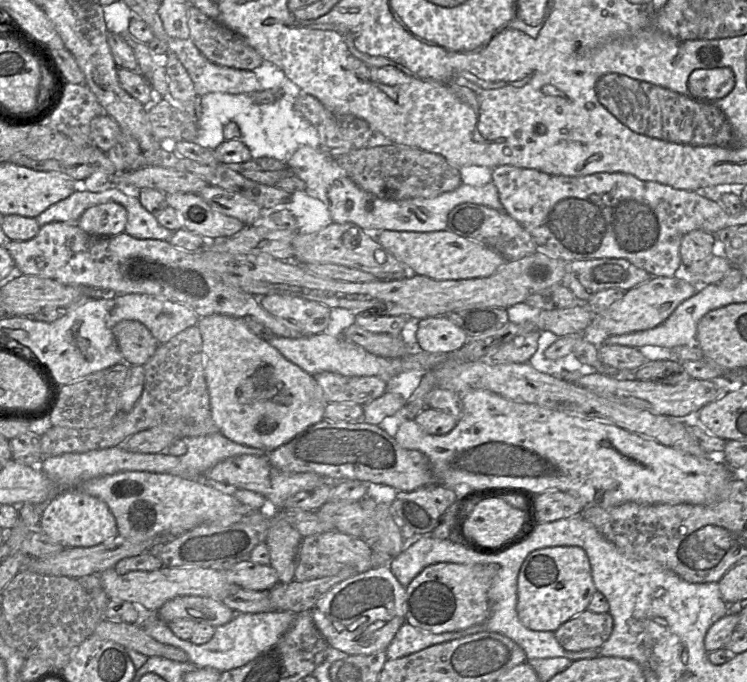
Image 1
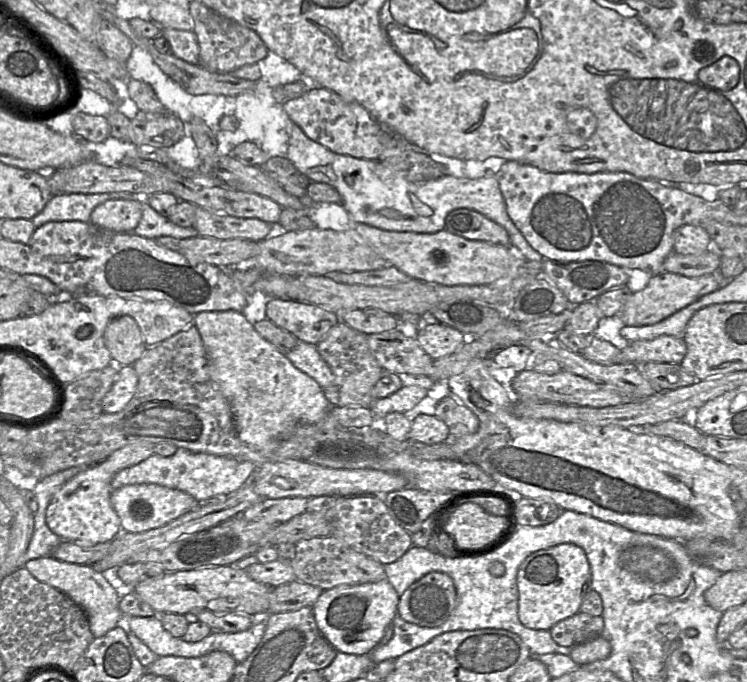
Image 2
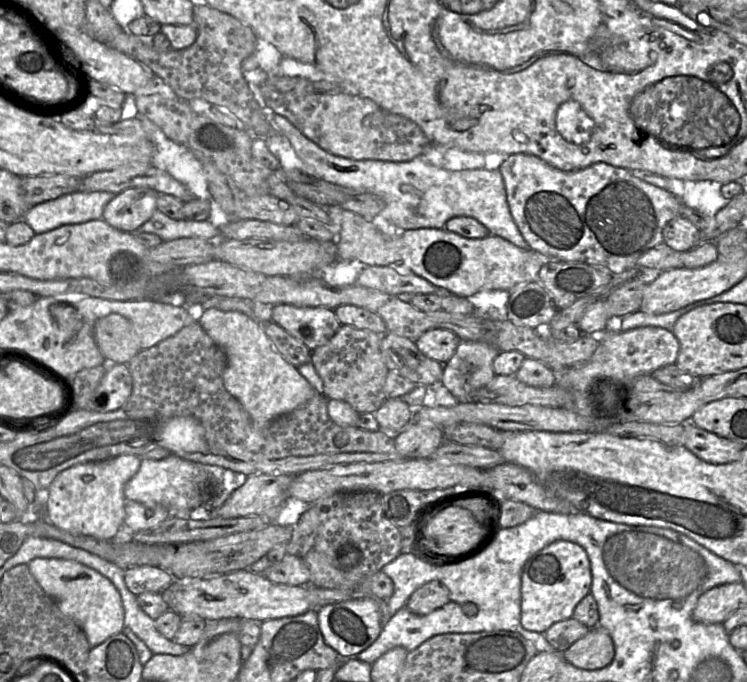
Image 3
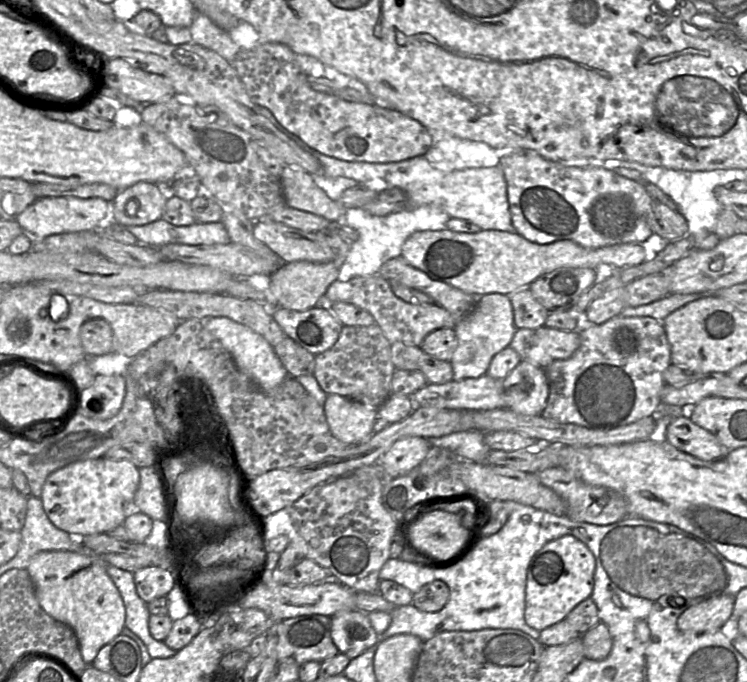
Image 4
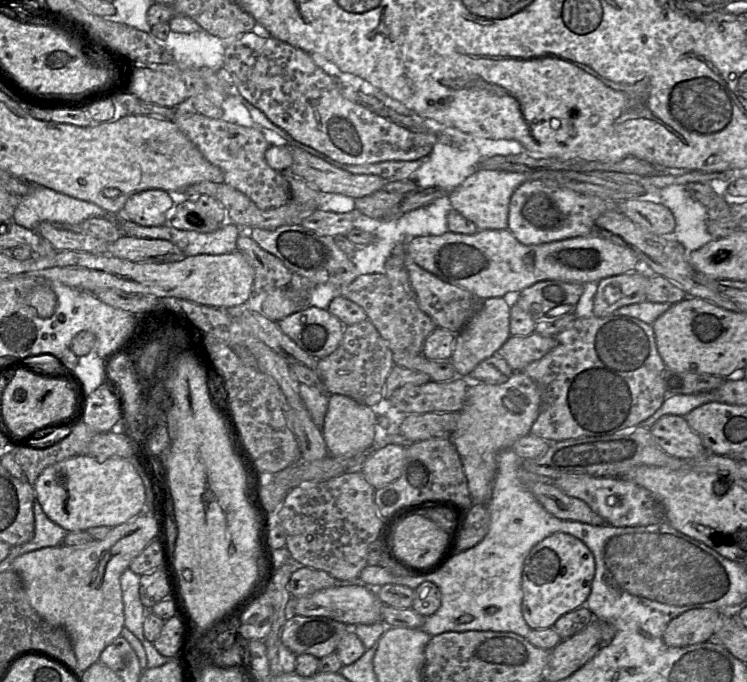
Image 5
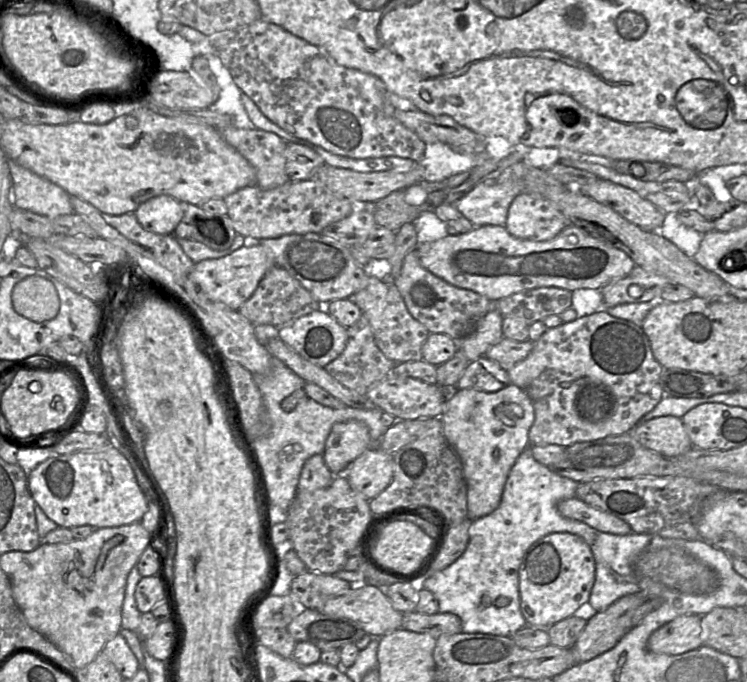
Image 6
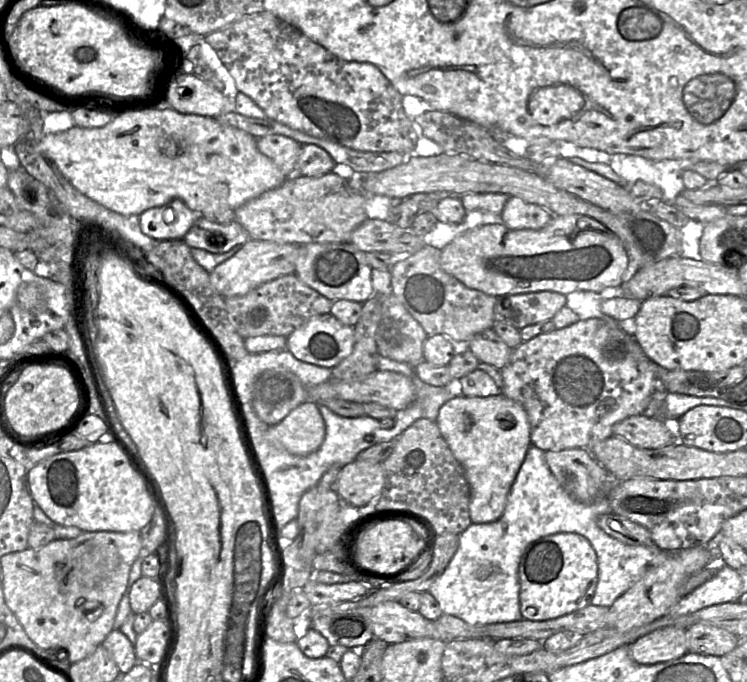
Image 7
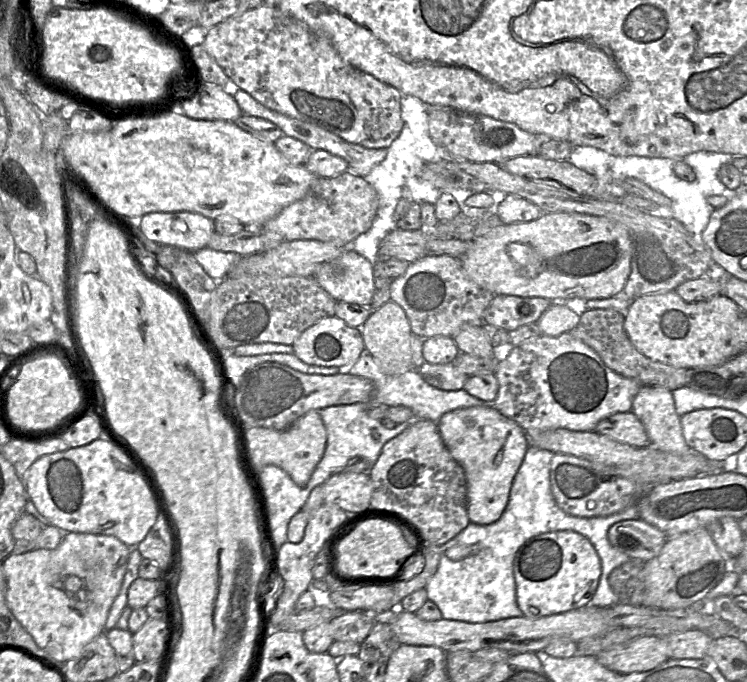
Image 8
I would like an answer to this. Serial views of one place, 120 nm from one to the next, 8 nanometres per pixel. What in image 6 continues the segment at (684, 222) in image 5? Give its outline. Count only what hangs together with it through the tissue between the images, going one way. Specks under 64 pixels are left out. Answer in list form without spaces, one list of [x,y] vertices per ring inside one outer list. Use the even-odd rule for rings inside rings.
[[[675,212],[665,215],[665,220],[659,229],[659,233],[692,259],[697,253],[703,239],[702,233],[684,225],[678,219]]]

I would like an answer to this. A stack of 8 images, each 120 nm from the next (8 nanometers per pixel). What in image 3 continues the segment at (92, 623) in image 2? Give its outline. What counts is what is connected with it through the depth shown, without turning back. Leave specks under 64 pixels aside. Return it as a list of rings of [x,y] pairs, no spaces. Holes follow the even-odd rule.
[[[34,558],[28,566],[60,611],[84,631],[90,648],[103,643],[112,635],[122,633],[124,608],[121,595],[114,584],[100,572],[74,560],[58,558]]]

